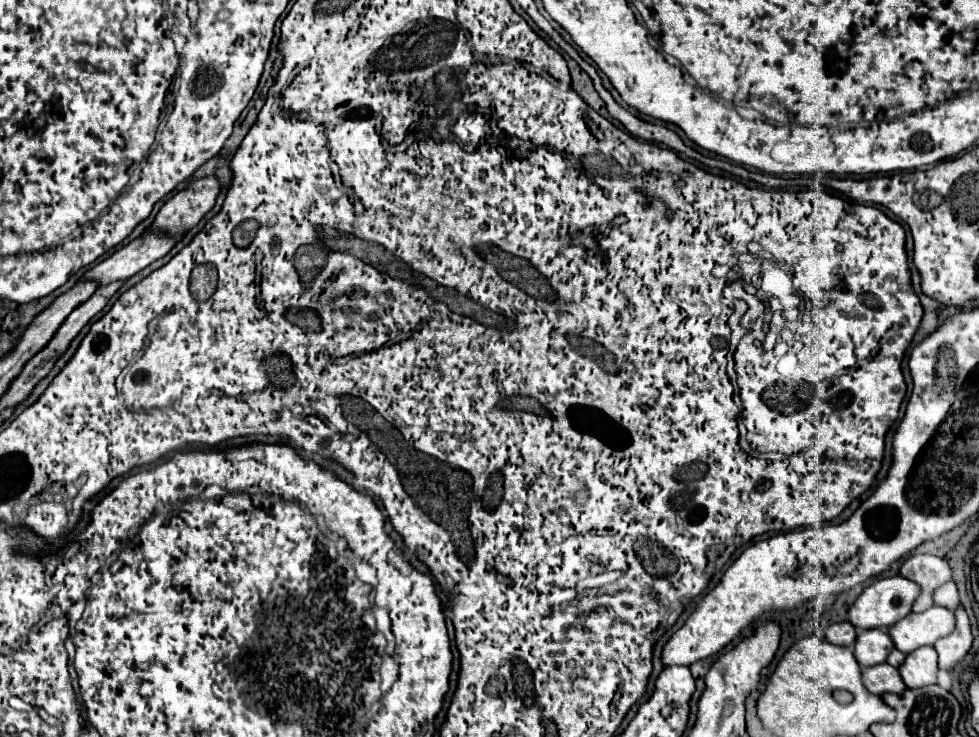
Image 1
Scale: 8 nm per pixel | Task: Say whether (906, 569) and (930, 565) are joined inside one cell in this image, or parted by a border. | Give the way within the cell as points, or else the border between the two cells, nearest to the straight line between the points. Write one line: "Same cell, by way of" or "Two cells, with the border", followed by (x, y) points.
Same cell, by way of (917, 560)

